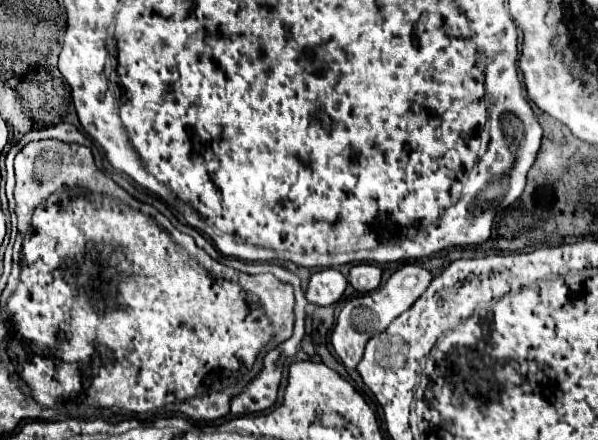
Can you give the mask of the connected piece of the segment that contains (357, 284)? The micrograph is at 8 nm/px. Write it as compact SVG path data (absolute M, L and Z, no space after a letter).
M356 264L350 268L348 280L358 292L372 292L382 282L382 268L374 264Z

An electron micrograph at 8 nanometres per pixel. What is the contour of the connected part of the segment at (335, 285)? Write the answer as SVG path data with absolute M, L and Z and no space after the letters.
M328 268L316 272L308 286L308 302L312 302L314 306L330 306L344 294L346 286L348 282L340 270Z

